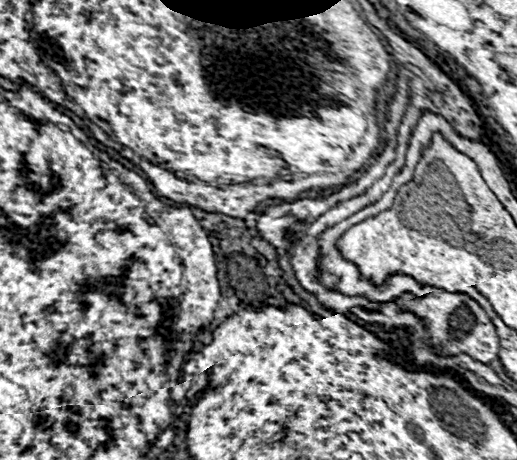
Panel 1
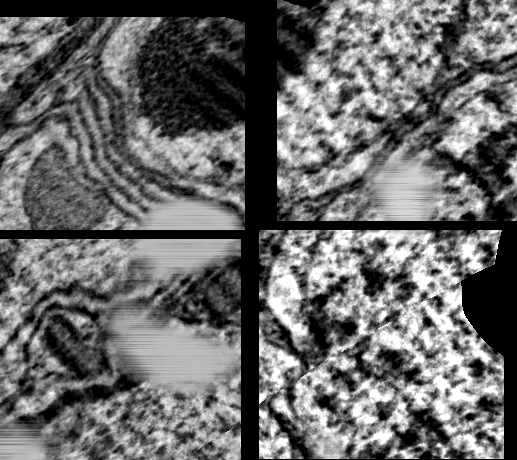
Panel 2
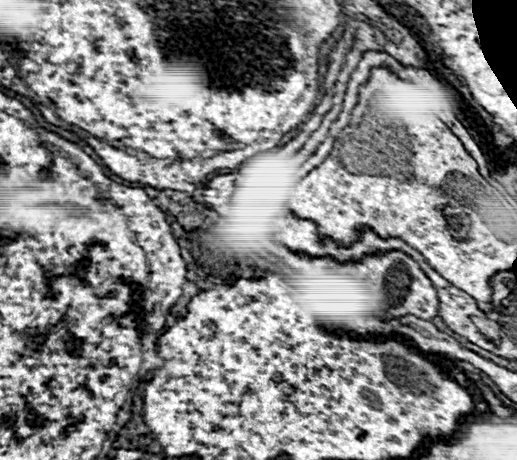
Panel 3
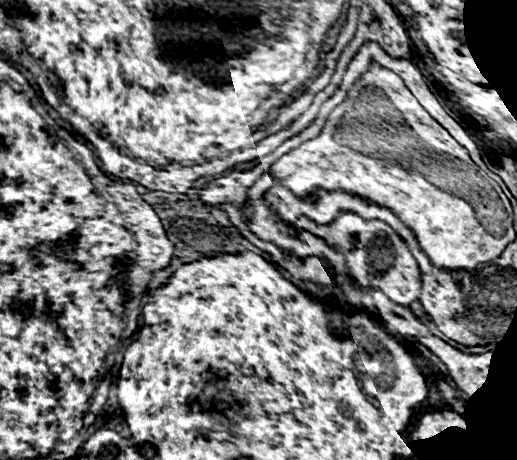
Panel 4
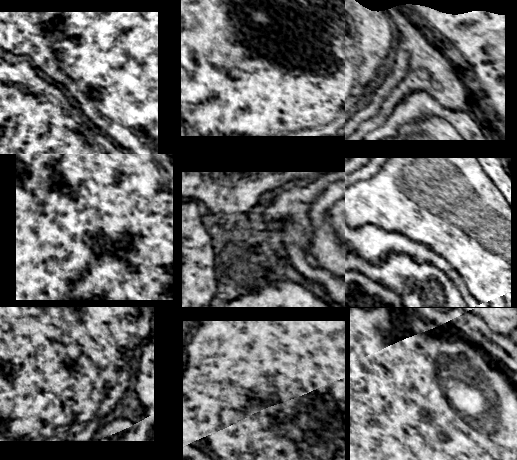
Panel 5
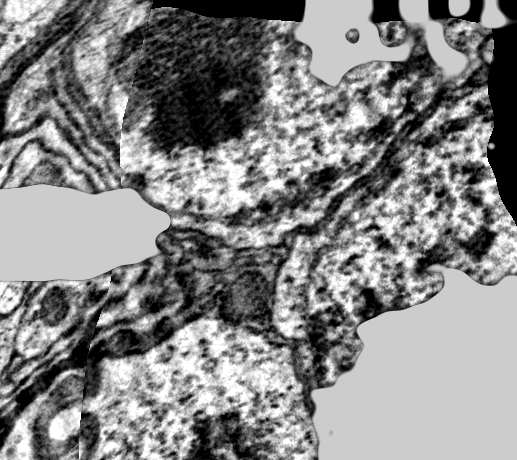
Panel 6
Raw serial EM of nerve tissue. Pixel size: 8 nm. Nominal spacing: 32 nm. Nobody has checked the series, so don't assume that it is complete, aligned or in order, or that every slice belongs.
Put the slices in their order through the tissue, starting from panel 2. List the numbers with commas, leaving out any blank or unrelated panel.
2, 3, 1, 4, 5, 6

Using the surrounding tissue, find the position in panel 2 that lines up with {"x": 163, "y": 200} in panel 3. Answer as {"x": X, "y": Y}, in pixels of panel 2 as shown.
{"x": 315, "y": 209}

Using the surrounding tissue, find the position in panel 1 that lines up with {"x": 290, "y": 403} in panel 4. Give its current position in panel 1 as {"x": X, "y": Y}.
{"x": 357, "y": 421}

